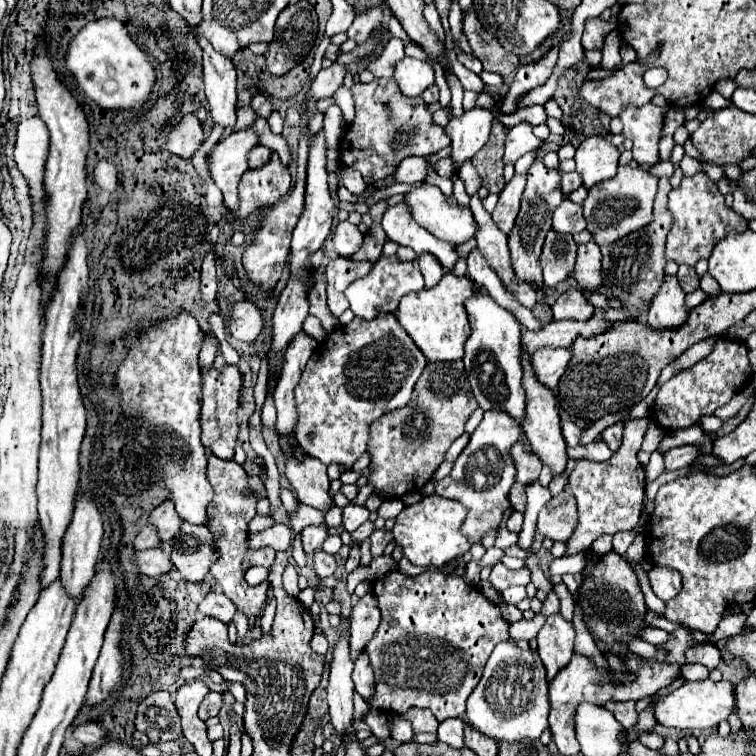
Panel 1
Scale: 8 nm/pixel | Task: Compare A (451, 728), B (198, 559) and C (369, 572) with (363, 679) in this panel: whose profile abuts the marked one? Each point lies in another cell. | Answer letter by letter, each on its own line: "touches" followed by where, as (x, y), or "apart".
A: apart
B: apart
C: apart

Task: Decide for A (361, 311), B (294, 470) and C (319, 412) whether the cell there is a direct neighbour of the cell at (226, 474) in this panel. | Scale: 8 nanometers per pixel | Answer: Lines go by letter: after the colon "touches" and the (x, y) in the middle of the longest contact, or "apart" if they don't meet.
A: apart
B: apart
C: apart

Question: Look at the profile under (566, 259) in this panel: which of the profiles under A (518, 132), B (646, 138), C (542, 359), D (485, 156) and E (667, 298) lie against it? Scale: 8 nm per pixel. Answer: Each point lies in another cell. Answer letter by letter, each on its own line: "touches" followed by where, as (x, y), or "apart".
A: apart
B: apart
C: apart
D: apart
E: apart

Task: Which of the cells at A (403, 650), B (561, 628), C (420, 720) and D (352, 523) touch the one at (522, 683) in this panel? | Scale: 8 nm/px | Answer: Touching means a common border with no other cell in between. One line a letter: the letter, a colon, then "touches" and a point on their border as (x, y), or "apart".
A: touches (482, 674)
B: touches (543, 665)
C: apart
D: apart

